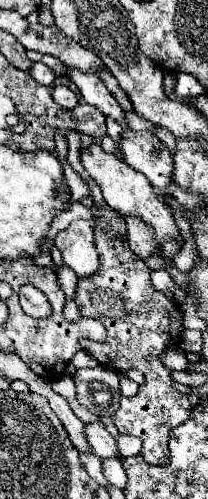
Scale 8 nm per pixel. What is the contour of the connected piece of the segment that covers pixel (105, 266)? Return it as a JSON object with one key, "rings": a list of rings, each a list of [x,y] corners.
{"rings":[[[102,225],[94,227],[94,239],[100,247],[100,269],[90,275],[78,279],[76,289],[76,305],[82,317],[98,319],[108,333],[106,343],[94,341],[80,341],[80,347],[86,349],[90,355],[98,359],[100,365],[126,371],[138,369],[144,375],[144,385],[140,385],[138,393],[130,399],[120,399],[120,409],[112,415],[114,425],[124,435],[134,435],[142,439],[142,457],[150,465],[166,465],[168,463],[168,439],[170,431],[184,423],[190,413],[192,405],[188,395],[172,387],[172,371],[164,367],[160,355],[170,349],[178,347],[184,323],[182,323],[182,309],[178,303],[168,299],[164,293],[158,293],[150,281],[150,269],[146,267],[144,259],[138,257],[132,249],[128,239],[110,237],[104,233]]]}

